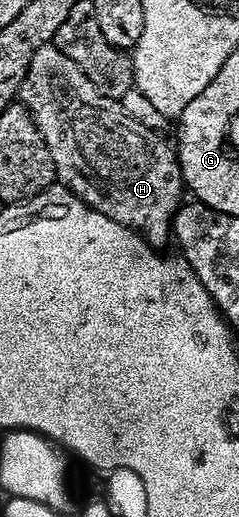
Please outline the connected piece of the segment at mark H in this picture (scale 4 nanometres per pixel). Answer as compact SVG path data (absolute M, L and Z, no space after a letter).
M55 44L34 52L34 60L30 60L30 68L26 68L26 76L20 85L18 101L28 109L50 148L59 185L78 196L91 210L102 212L102 216L110 216L110 220L141 234L151 246L164 248L170 242L172 219L182 205L180 193L185 193L186 187L177 151L173 143L171 146L163 138L163 133L134 120L117 99L102 96L102 92L90 84L90 76L86 76L86 72L82 72L82 68L78 68L78 64Z

